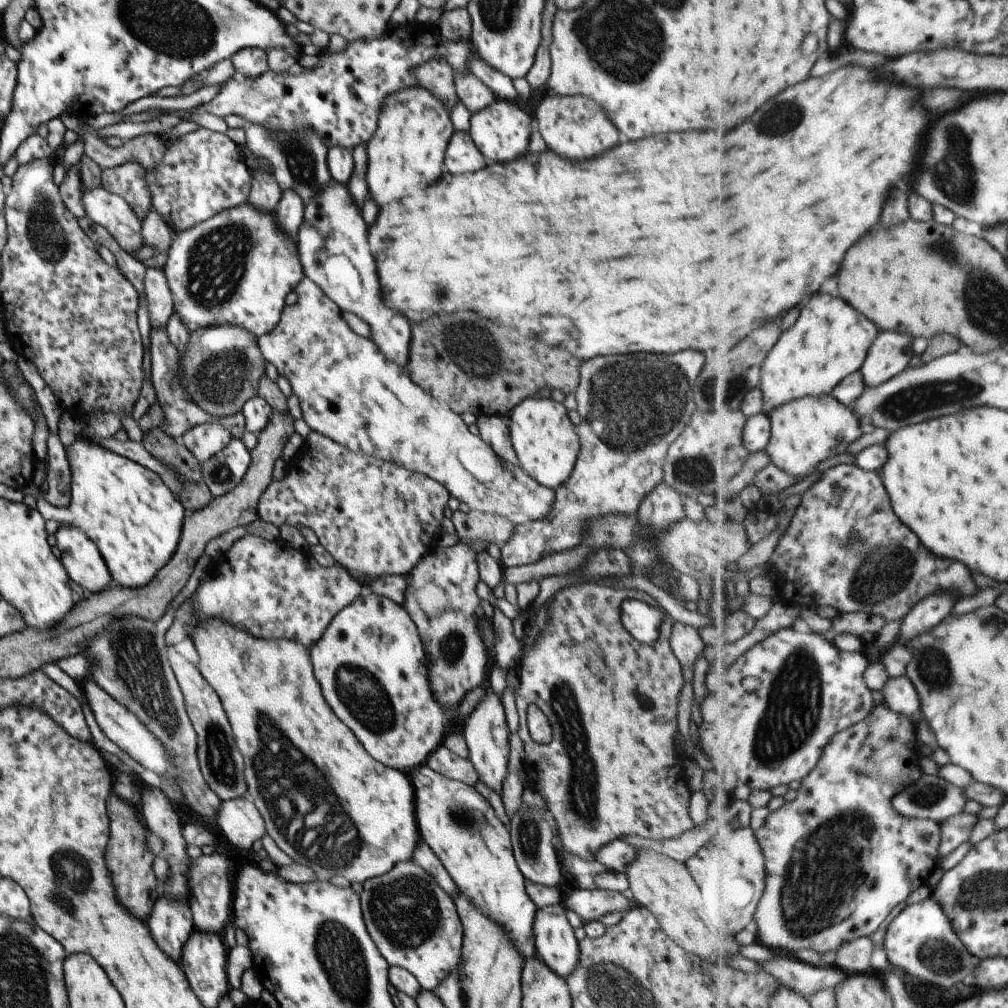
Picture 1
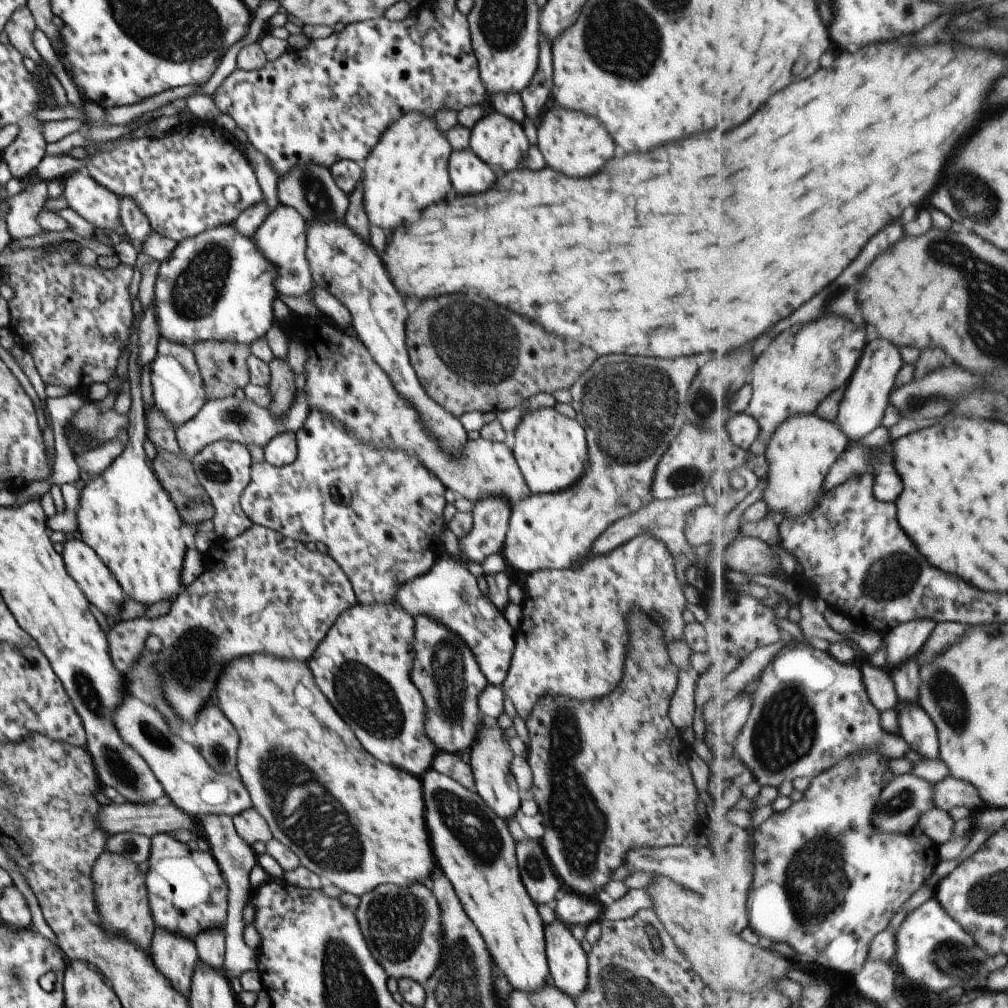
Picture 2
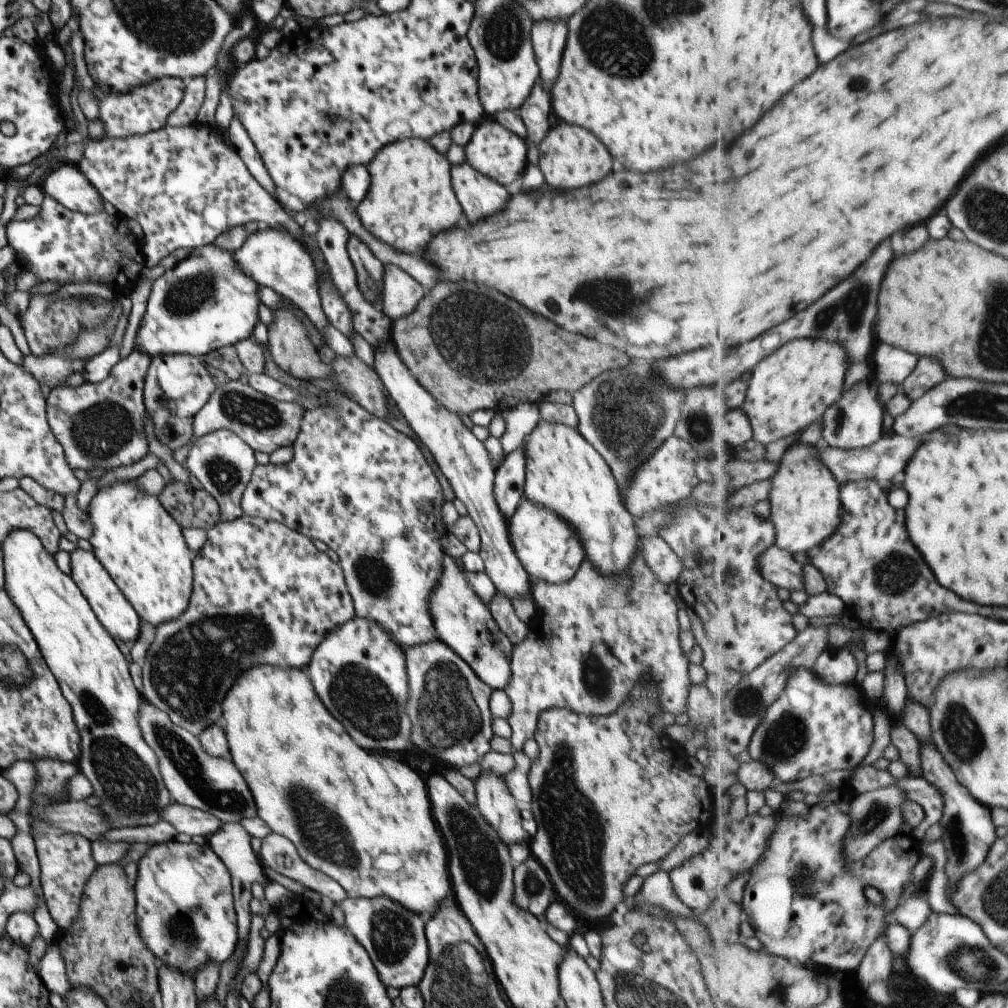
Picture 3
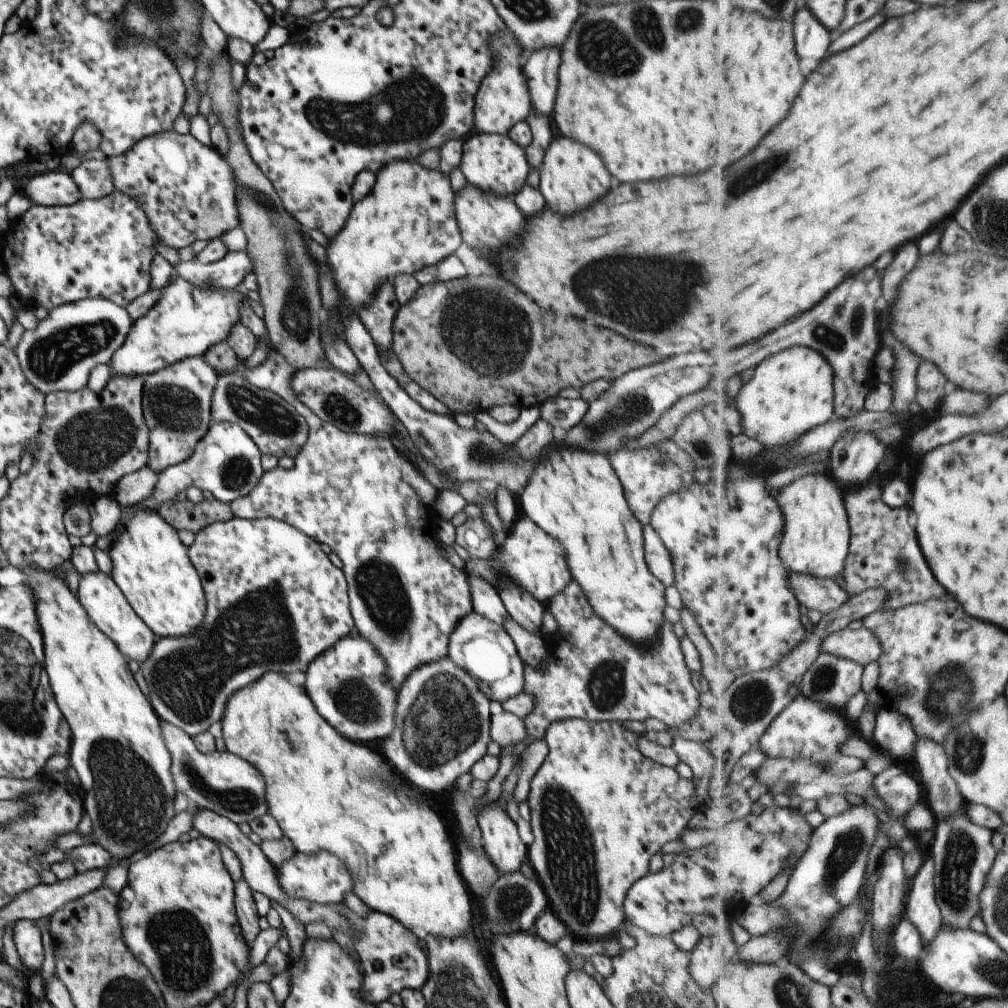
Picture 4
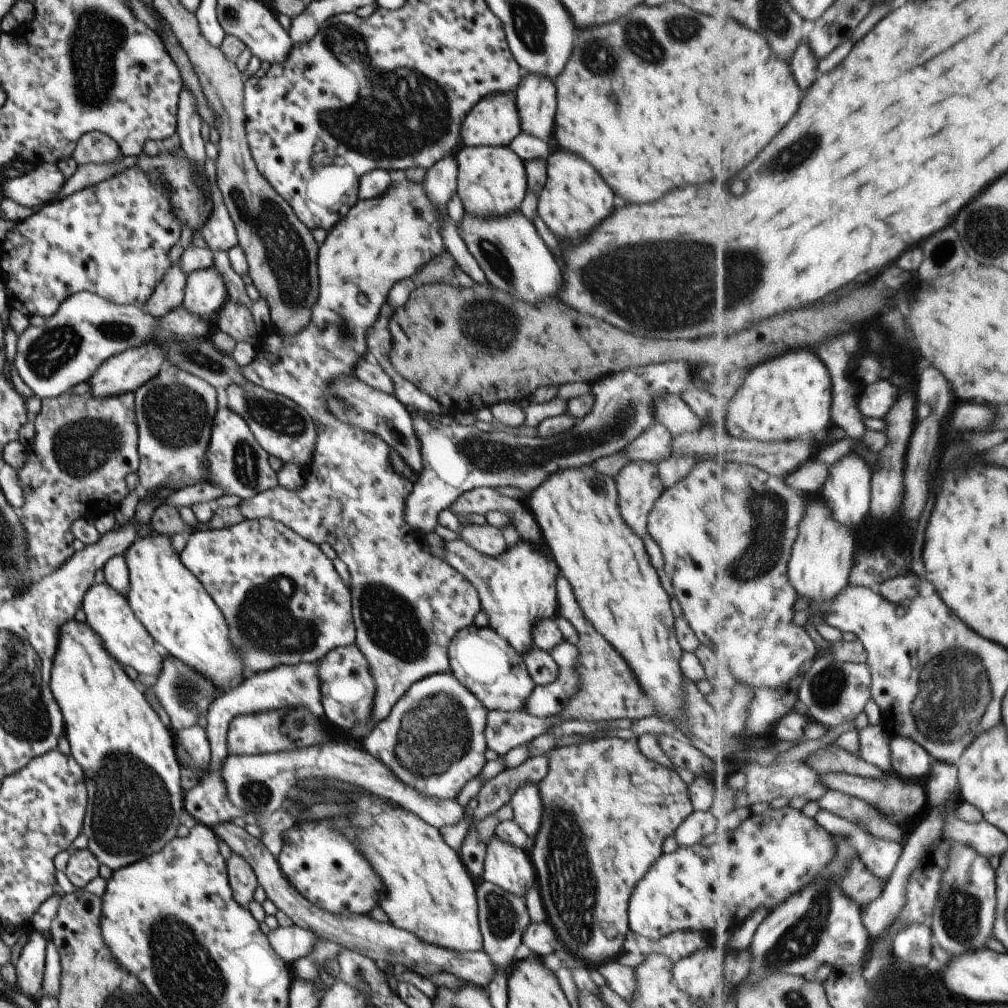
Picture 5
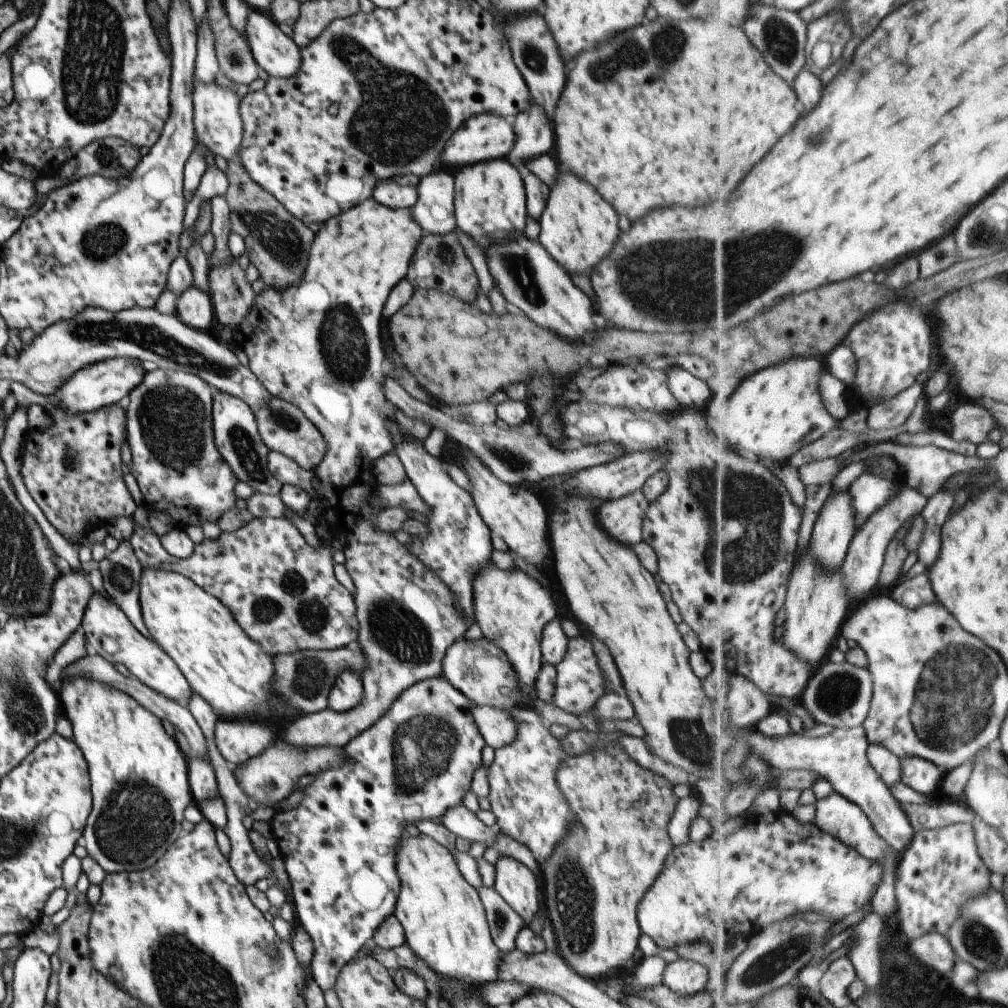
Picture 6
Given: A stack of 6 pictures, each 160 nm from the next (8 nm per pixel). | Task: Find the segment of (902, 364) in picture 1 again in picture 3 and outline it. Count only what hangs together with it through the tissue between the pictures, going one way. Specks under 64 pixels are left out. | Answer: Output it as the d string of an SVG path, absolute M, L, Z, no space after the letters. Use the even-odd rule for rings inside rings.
M870 378L853 385L848 391L845 391L837 402L833 403L827 410L824 420L824 444L831 447L842 449L856 449L871 446L884 437L883 420L885 420L885 406L880 401L879 386L881 384L876 380L873 383Z

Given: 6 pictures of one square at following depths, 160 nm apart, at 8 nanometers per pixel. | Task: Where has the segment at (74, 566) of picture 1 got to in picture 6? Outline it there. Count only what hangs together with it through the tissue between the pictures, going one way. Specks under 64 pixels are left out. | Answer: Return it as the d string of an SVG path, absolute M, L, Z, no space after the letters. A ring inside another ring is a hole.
M92 591L90 599L83 609L80 625L84 630L85 643L90 653L101 655L112 665L122 663L129 670L131 676L135 677L141 684L152 688L169 700L186 698L188 701L190 686L173 660L155 642L144 638L109 597ZM103 636L109 636L117 642L118 648L115 654L107 654L103 651L103 646L101 646Z

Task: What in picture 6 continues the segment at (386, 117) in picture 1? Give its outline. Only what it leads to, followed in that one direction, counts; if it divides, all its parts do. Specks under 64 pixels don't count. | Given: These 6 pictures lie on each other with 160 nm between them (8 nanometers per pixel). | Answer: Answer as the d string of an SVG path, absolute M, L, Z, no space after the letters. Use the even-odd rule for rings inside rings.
M369 197L363 202L353 206L353 208L348 208L321 224L321 228L314 234L313 240L311 241L307 264L300 281L288 289L272 289L271 287L266 287L265 291L263 291L260 296L254 298L254 303L249 309L249 312L245 315L245 318L243 318L235 330L232 330L232 337L235 339L235 343L245 352L248 358L249 370L255 375L259 384L263 385L263 388L269 392L271 397L283 399L293 404L293 406L296 406L307 417L307 420L310 420L311 424L315 425L315 428L321 433L325 441L326 447L323 456L319 464L317 464L313 470L314 477L320 483L318 490L321 495L314 499L309 499L308 505L305 507L305 512L301 516L287 509L284 518L298 528L298 531L307 541L307 544L311 544L315 538L318 538L317 535L315 535L315 528L317 528L317 524L323 521L328 528L331 538L333 538L333 536L335 536L335 538L339 535L343 536L345 541L341 551L344 554L344 567L355 587L355 593L352 596L354 607L356 608L355 616L358 622L356 641L366 661L366 667L360 674L363 687L362 699L359 701L359 704L354 706L350 711L345 711L336 715L331 709L325 708L319 712L301 716L301 718L295 720L293 724L289 724L287 730L283 732L281 741L287 741L289 744L296 747L343 747L346 745L352 738L355 738L358 734L367 730L384 712L387 712L392 702L406 688L409 688L412 684L418 683L419 681L441 675L441 661L447 647L453 644L458 638L461 638L465 630L471 625L458 611L454 603L454 596L449 588L447 588L447 585L444 585L433 571L425 567L411 551L408 551L405 545L400 544L395 537L393 537L392 533L380 531L372 525L372 519L377 516L379 511L385 508L381 508L379 503L368 503L378 485L371 471L374 460L387 454L387 452L391 452L393 448L392 438L388 433L386 424L391 421L391 418L394 416L394 410L397 409L383 396L380 389L383 377L389 372L388 364L384 359L384 352L382 351L382 342L380 341L380 328L381 324L384 322L382 306L384 305L389 291L406 275L407 267L415 247L420 241L420 238L424 235L425 232L412 217L411 209L385 208L385 206L377 204L377 202Z

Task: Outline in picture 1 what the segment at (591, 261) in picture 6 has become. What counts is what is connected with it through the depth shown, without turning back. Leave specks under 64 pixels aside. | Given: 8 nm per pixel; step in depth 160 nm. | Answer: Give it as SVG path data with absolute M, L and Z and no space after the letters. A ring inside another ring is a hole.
M549 94L544 97L535 110L537 130L545 146L569 160L583 160L617 144L617 130L605 116L603 108L588 96L561 96Z

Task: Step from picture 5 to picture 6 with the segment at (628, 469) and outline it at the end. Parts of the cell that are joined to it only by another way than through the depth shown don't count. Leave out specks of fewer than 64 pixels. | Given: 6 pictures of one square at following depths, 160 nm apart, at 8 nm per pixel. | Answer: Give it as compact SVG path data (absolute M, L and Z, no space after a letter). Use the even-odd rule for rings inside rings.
M640 490L603 501L596 508L598 523L611 538L632 547L642 540L641 525L648 503Z

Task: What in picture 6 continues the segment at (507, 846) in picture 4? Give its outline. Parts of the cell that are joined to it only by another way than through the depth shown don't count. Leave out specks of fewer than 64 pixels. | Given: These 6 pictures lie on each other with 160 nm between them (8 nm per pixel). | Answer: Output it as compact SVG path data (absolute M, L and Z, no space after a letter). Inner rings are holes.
M500 856L493 864L494 879L493 888L495 892L526 922L529 921L539 909L537 891L538 882L536 876L518 860L511 857Z

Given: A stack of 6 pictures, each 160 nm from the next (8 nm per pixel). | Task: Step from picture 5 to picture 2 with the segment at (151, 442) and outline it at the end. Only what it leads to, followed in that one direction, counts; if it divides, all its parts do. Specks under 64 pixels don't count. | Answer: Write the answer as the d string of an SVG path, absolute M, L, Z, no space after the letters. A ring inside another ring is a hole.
M160 337L156 346L156 355L150 362L150 385L152 386L153 404L160 413L177 428L189 420L207 400L204 384L199 376L193 353L184 344L175 343Z

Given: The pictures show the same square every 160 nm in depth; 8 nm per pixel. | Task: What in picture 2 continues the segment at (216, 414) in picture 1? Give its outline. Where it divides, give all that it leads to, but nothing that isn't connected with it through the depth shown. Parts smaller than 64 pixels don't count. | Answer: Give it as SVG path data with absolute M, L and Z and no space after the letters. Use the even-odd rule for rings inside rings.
M199 341L190 346L199 376L204 384L204 395L209 399L230 397L237 389L243 390L248 382L246 360L250 355L246 344L225 341Z

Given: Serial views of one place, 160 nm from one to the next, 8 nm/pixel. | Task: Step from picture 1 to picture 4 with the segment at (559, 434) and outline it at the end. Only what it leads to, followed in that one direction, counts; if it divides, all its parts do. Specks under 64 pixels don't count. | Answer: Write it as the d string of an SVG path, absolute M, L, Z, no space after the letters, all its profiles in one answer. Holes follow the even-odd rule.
M553 447L547 450L544 449L546 457L539 461L530 472L526 485L519 492L519 509L520 514L527 515L533 523L536 524L545 534L557 538L565 550L565 556L567 556L567 566L569 566L569 572L573 576L575 582L579 582L581 590L585 592L593 612L605 620L613 630L617 630L621 636L629 636L629 640L640 647L653 648L656 636L658 635L658 628L663 620L663 608L665 608L665 600L663 599L664 586L653 576L644 561L643 556L643 539L642 539L642 527L643 525L631 514L629 507L627 506L623 489L619 479L616 477L614 470L609 464L608 458L603 453L596 453L593 451L580 451L573 447Z

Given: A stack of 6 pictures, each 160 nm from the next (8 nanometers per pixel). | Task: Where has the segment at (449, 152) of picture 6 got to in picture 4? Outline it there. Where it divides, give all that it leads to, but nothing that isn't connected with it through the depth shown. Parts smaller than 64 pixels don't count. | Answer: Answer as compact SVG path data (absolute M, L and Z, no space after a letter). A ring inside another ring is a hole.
M507 27L497 30L486 45L492 54L492 65L481 79L474 96L473 132L503 135L513 124L523 121L531 109L529 91L522 65L519 64L522 46Z

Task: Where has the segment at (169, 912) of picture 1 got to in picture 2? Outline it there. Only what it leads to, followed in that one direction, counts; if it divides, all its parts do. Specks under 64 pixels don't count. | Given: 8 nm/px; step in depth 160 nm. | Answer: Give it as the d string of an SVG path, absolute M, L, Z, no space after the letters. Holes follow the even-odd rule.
M154 927L148 952L155 968L180 995L188 998L190 978L198 956L190 938Z

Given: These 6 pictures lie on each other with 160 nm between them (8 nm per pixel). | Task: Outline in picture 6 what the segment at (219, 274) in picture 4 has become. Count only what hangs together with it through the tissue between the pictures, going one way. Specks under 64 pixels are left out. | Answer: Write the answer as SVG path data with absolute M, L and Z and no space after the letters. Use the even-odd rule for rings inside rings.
M189 285L175 301L176 316L187 326L199 331L211 331L214 325L214 314L208 293Z

